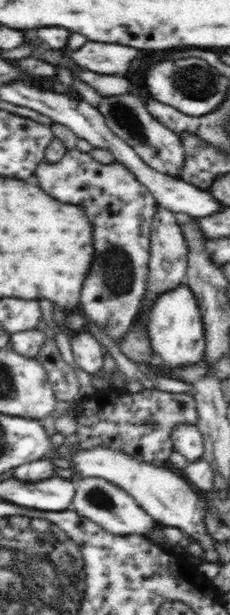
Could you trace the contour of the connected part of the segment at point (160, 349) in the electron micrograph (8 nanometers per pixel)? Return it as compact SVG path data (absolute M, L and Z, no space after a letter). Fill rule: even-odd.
M181 284L177 289L161 294L154 301L146 321L153 352L162 359L162 367L169 376L175 376L175 370L180 367L203 361L206 328L195 297L187 284Z

